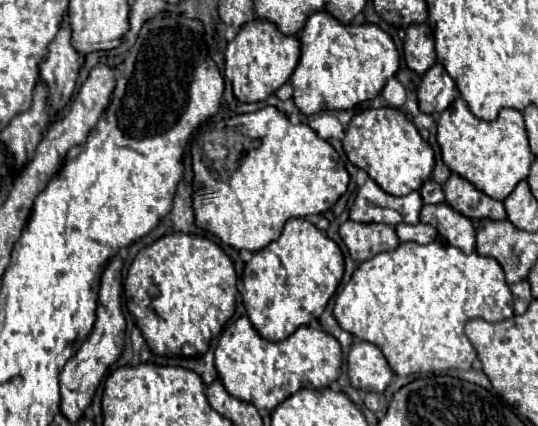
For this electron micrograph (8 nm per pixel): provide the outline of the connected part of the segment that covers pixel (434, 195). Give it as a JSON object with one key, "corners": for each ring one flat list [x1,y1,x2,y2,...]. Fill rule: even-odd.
{"corners":[[434,180,424,182,424,186,420,188,420,194,422,194,424,204,442,204,442,202,444,202,442,186,440,186,440,184,436,184]]}

